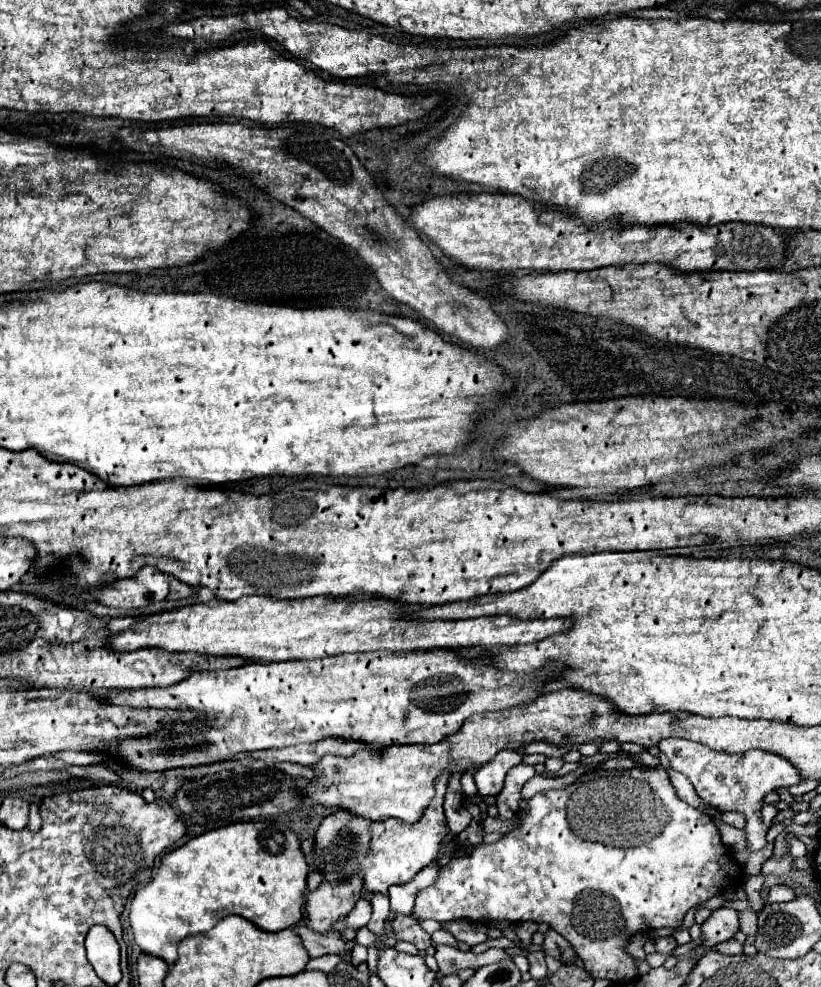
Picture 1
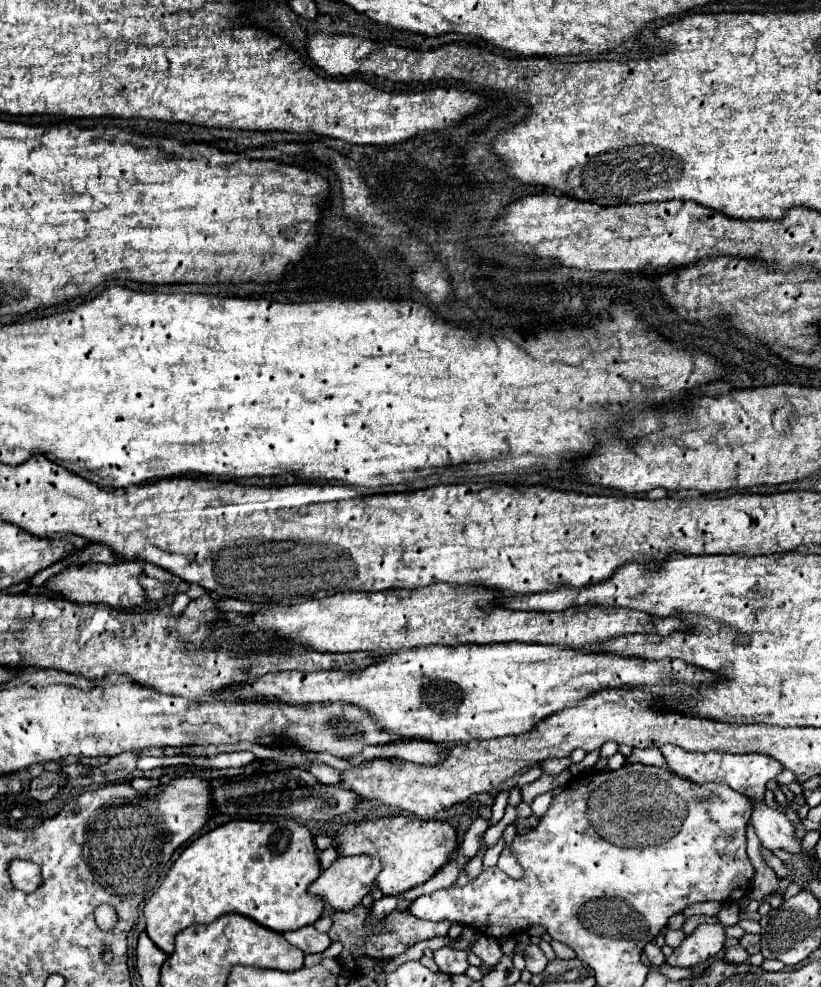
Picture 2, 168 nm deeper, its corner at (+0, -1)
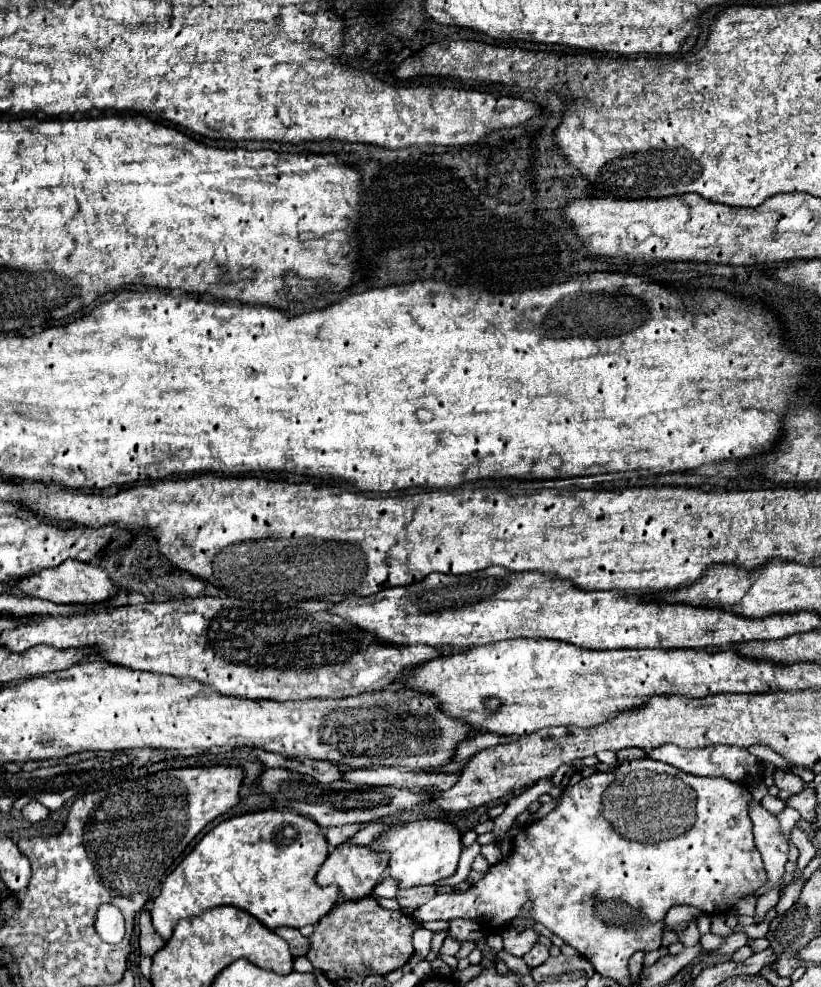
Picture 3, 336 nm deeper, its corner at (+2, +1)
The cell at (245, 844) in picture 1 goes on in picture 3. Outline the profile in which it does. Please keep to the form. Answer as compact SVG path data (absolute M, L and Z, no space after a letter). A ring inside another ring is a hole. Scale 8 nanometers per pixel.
M260 810L242 814L230 820L224 820L216 828L212 828L198 846L176 866L176 870L162 884L160 894L152 900L150 914L152 924L158 934L168 940L172 936L174 926L182 918L192 918L202 914L204 910L216 908L220 904L236 906L258 918L266 928L274 930L278 926L302 928L306 924L318 924L338 900L338 886L322 888L316 884L316 872L322 862L328 858L328 840L322 828L310 818L296 812L280 812L280 810Z

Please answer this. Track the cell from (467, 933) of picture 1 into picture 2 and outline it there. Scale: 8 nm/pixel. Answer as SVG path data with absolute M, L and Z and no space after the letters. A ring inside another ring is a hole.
M362 906L352 908L350 912L334 912L332 914L332 928L328 932L328 936L332 940L340 940L344 944L344 950L340 954L340 964L348 970L356 970L356 962L360 956L372 956L376 960L390 960L398 954L402 954L408 946L420 942L420 940L430 940L436 936L446 936L450 930L450 922L426 922L420 920L416 916L412 916L408 910L406 912L398 912L394 910L388 918L384 918L382 922L374 924L374 926L364 926L364 918L368 916L368 910ZM384 930L384 932L380 932Z

